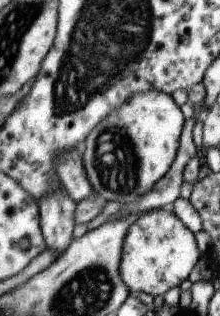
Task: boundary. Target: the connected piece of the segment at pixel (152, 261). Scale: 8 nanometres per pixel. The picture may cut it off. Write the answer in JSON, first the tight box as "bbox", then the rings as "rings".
{"bbox":[119,208,201,297],"rings":[[[159,208],[137,216],[125,235],[119,275],[130,294],[150,293],[154,297],[180,287],[197,265],[201,253],[194,233],[179,220],[171,208]]]}

